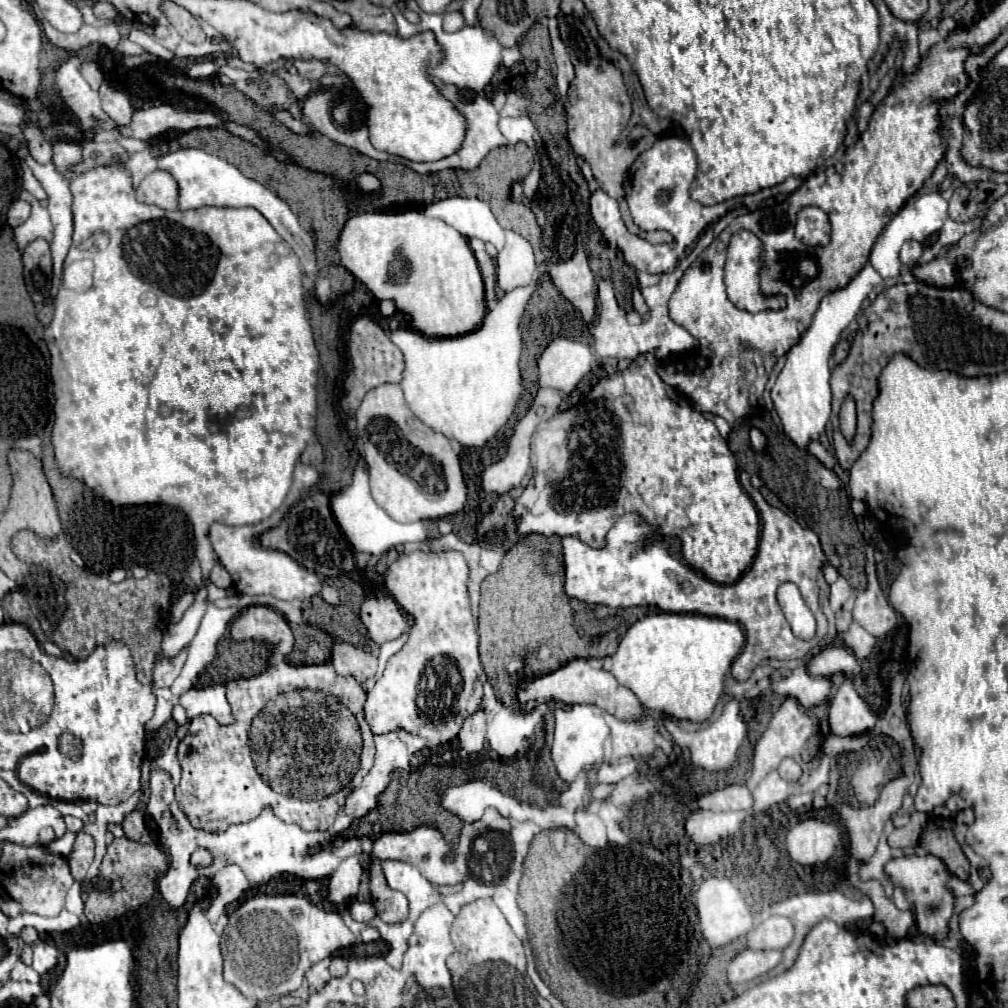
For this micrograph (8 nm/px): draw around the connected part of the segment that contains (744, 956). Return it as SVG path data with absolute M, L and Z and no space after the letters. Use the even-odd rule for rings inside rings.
M744 950L730 962L728 980L730 980L730 984L750 982L750 980L770 972L772 968L776 968L780 962L782 962L780 950L762 950L762 952Z

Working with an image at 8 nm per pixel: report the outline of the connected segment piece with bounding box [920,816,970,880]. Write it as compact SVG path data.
M932 816L926 824L926 832L922 832L922 836L920 836L920 846L924 848L924 852L934 854L940 860L944 860L944 864L956 878L968 880L970 862L954 838L950 820Z

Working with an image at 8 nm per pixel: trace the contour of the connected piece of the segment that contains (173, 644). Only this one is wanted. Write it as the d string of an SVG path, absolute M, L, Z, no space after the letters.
M200 586L196 592L196 600L186 610L184 618L180 622L168 626L168 632L162 638L162 654L164 656L178 654L194 638L198 624L206 612L206 606L208 606L208 590L206 590L206 586Z

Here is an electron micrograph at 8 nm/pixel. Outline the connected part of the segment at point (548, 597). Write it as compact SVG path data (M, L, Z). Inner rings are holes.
M532 534L530 542L538 544L538 554L532 554L526 542L516 544L506 552L500 570L488 576L480 588L480 660L496 692L510 686L516 694L518 684L546 676L574 658L600 656L598 646L592 640L582 640L572 624L574 610L572 598L564 592L560 538ZM502 668L508 672L510 682L500 686L494 684L494 674L498 678L502 674L498 670Z

